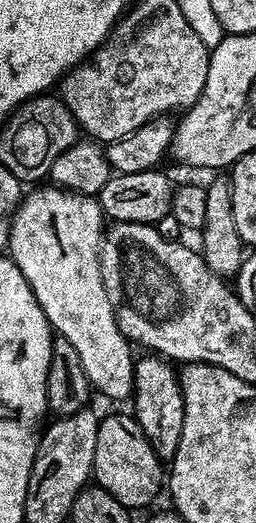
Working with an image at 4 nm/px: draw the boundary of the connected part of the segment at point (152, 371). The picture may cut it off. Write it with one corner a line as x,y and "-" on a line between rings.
143,354
135,360
135,382
133,401
135,421
145,430
159,459
169,462
177,454
185,422
185,402
183,387
179,385
179,372
172,361
159,354

